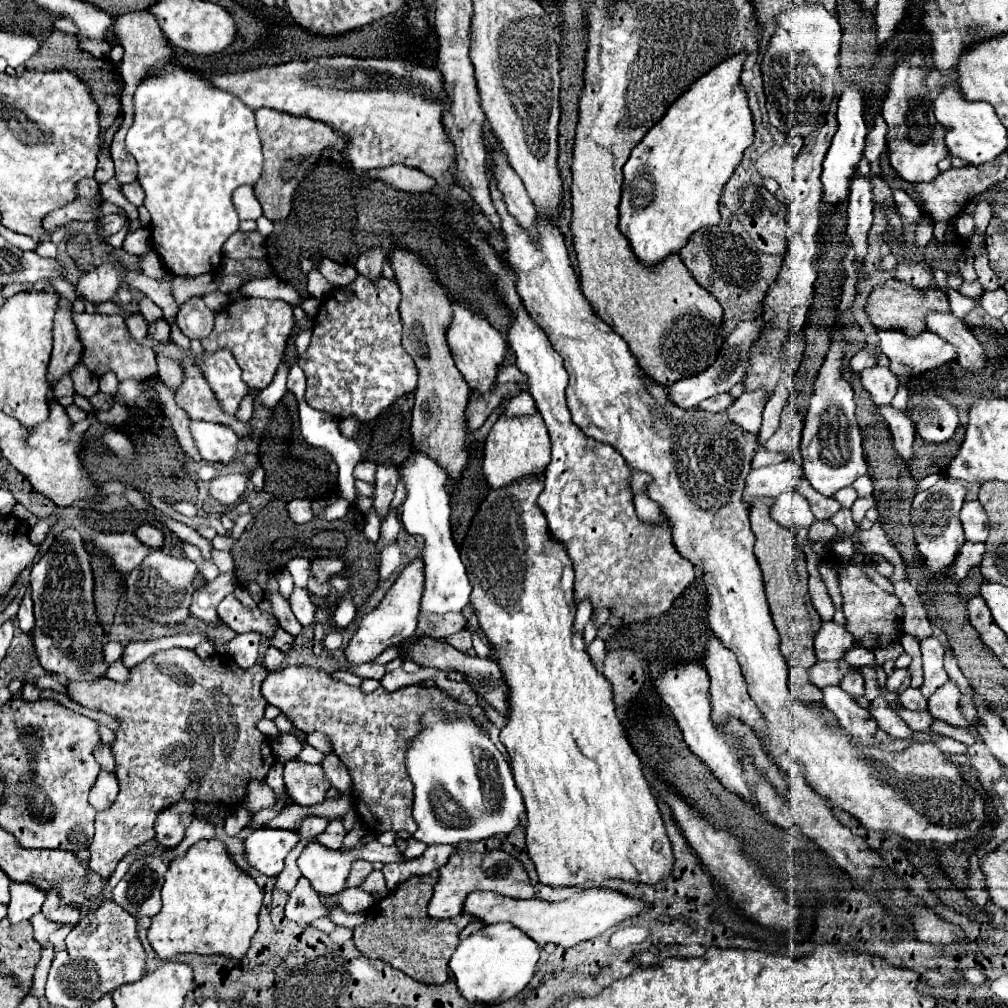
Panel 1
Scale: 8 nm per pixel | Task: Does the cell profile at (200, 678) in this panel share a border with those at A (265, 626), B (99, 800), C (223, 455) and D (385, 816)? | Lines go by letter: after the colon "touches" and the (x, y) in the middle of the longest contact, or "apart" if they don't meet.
A: apart
B: touches (116, 795)
C: apart
D: touches (261, 690)

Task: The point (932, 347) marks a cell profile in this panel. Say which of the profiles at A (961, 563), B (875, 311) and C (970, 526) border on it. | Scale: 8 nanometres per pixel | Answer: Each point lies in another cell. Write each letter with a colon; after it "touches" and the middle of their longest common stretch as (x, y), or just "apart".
A: apart
B: touches (903, 331)
C: apart

